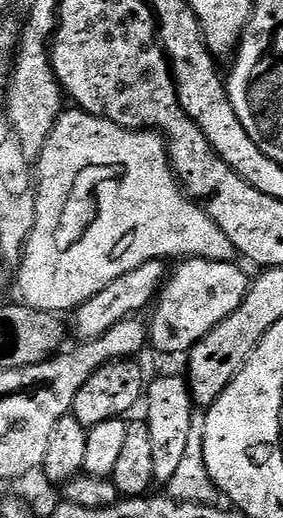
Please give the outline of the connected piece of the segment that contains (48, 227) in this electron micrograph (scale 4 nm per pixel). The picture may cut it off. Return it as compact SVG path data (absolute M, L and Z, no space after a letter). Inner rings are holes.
M78 109L64 110L55 120L53 129L47 135L47 140L43 142L43 152L39 154L37 160L37 182L33 190L37 201L37 221L33 225L33 233L27 239L27 247L23 251L23 262L19 264L17 274L19 274L19 291L23 294L22 302L38 311L74 312L76 307L89 301L89 297L101 293L101 289L105 289L109 281L117 281L117 277L129 273L129 269L137 269L137 265L145 265L145 261L154 259L179 261L184 257L190 257L217 262L236 262L237 252L233 241L229 241L229 237L225 237L221 229L217 229L217 225L203 212L203 208L194 199L188 197L179 186L179 180L176 179L175 172L171 169L171 160L167 157L166 142L158 131L131 131L113 121Z

